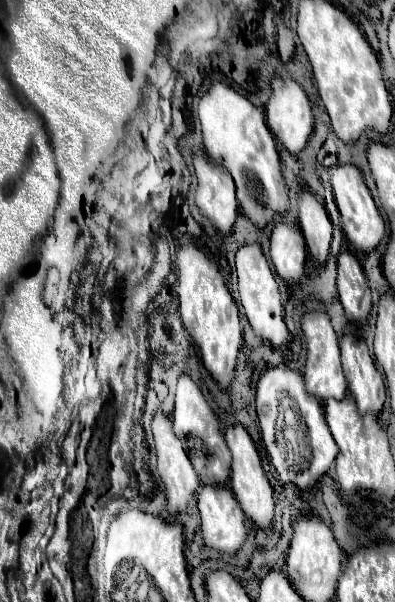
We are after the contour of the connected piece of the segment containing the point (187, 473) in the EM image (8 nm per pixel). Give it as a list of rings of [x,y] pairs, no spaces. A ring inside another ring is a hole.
[[[162,410],[156,412],[154,420],[152,420],[152,434],[154,434],[154,440],[156,440],[156,454],[158,454],[158,472],[160,472],[160,478],[164,482],[164,488],[166,488],[166,496],[168,496],[168,512],[170,514],[176,514],[176,512],[182,512],[186,510],[188,502],[192,500],[192,496],[196,494],[198,486],[200,486],[200,480],[198,480],[198,474],[192,466],[192,462],[188,460],[188,454],[184,452],[182,448],[182,442],[178,442],[174,430],[172,430],[172,420],[168,414],[164,414]]]

